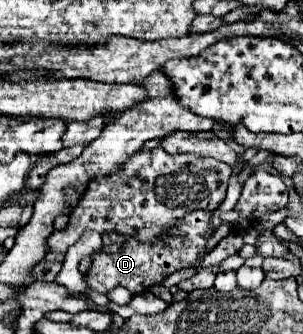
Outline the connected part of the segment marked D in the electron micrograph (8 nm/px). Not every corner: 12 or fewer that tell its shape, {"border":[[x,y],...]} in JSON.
{"border":[[188,214],[152,244],[102,234],[90,288],[140,292],[196,262],[210,214]]}

